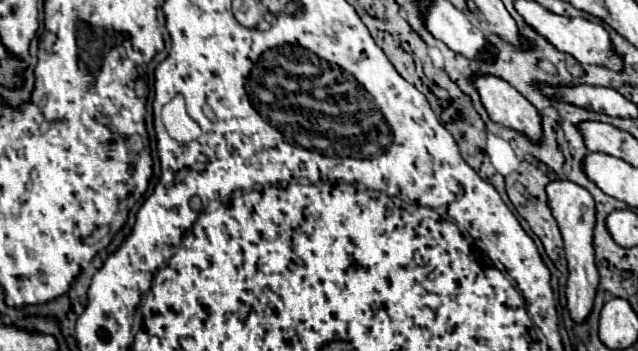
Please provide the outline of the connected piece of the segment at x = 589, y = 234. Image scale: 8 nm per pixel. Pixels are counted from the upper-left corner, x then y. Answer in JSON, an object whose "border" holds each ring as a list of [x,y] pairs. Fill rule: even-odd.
{"border":[[[553,181],[547,185],[549,207],[553,217],[559,223],[563,241],[565,241],[565,257],[569,263],[569,279],[567,279],[567,309],[575,323],[583,323],[593,309],[593,299],[599,285],[599,273],[595,267],[595,251],[593,251],[593,229],[595,229],[595,201],[591,193],[571,181]]]}

